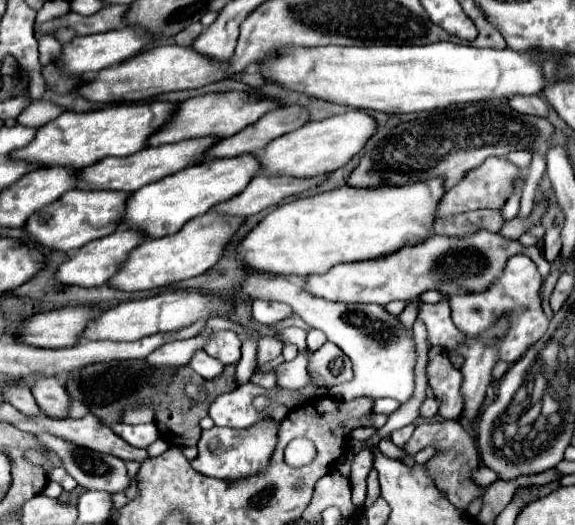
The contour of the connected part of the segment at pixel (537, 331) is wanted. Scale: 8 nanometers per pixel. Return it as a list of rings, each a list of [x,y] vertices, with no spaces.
[[[513,255],[507,259],[501,277],[497,277],[483,293],[465,293],[449,297],[453,323],[465,337],[477,337],[489,331],[489,327],[493,327],[497,319],[509,319],[505,335],[493,339],[493,343],[499,351],[499,361],[515,363],[533,343],[537,343],[545,335],[549,327],[549,317],[543,313],[539,301],[541,283],[543,277],[539,275],[535,263],[525,255]]]

